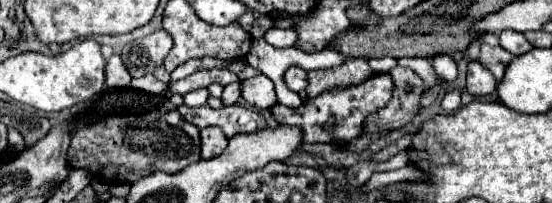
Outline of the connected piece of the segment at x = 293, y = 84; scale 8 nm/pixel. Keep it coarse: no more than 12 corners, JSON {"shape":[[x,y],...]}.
{"shape":[[293,66],[285,82],[293,92],[307,88],[307,72]]}

